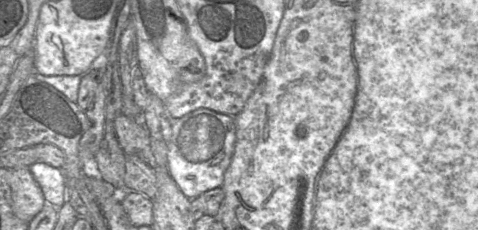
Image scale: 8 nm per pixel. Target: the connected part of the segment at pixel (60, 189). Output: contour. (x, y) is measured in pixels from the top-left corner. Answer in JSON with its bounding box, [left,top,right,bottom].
[29,161,67,207]

